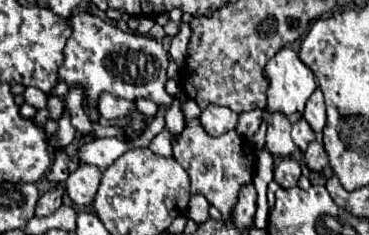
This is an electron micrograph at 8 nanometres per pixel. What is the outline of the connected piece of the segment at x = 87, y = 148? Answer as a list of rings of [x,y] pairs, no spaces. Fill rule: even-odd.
[[[166,106],[158,108],[158,114],[154,116],[150,128],[146,130],[146,134],[135,136],[133,140],[119,140],[118,138],[96,138],[92,142],[86,142],[80,150],[78,150],[78,158],[84,164],[92,164],[98,166],[100,170],[106,170],[118,156],[122,156],[124,152],[132,150],[132,148],[146,148],[152,138],[164,128],[164,116],[166,116]]]

